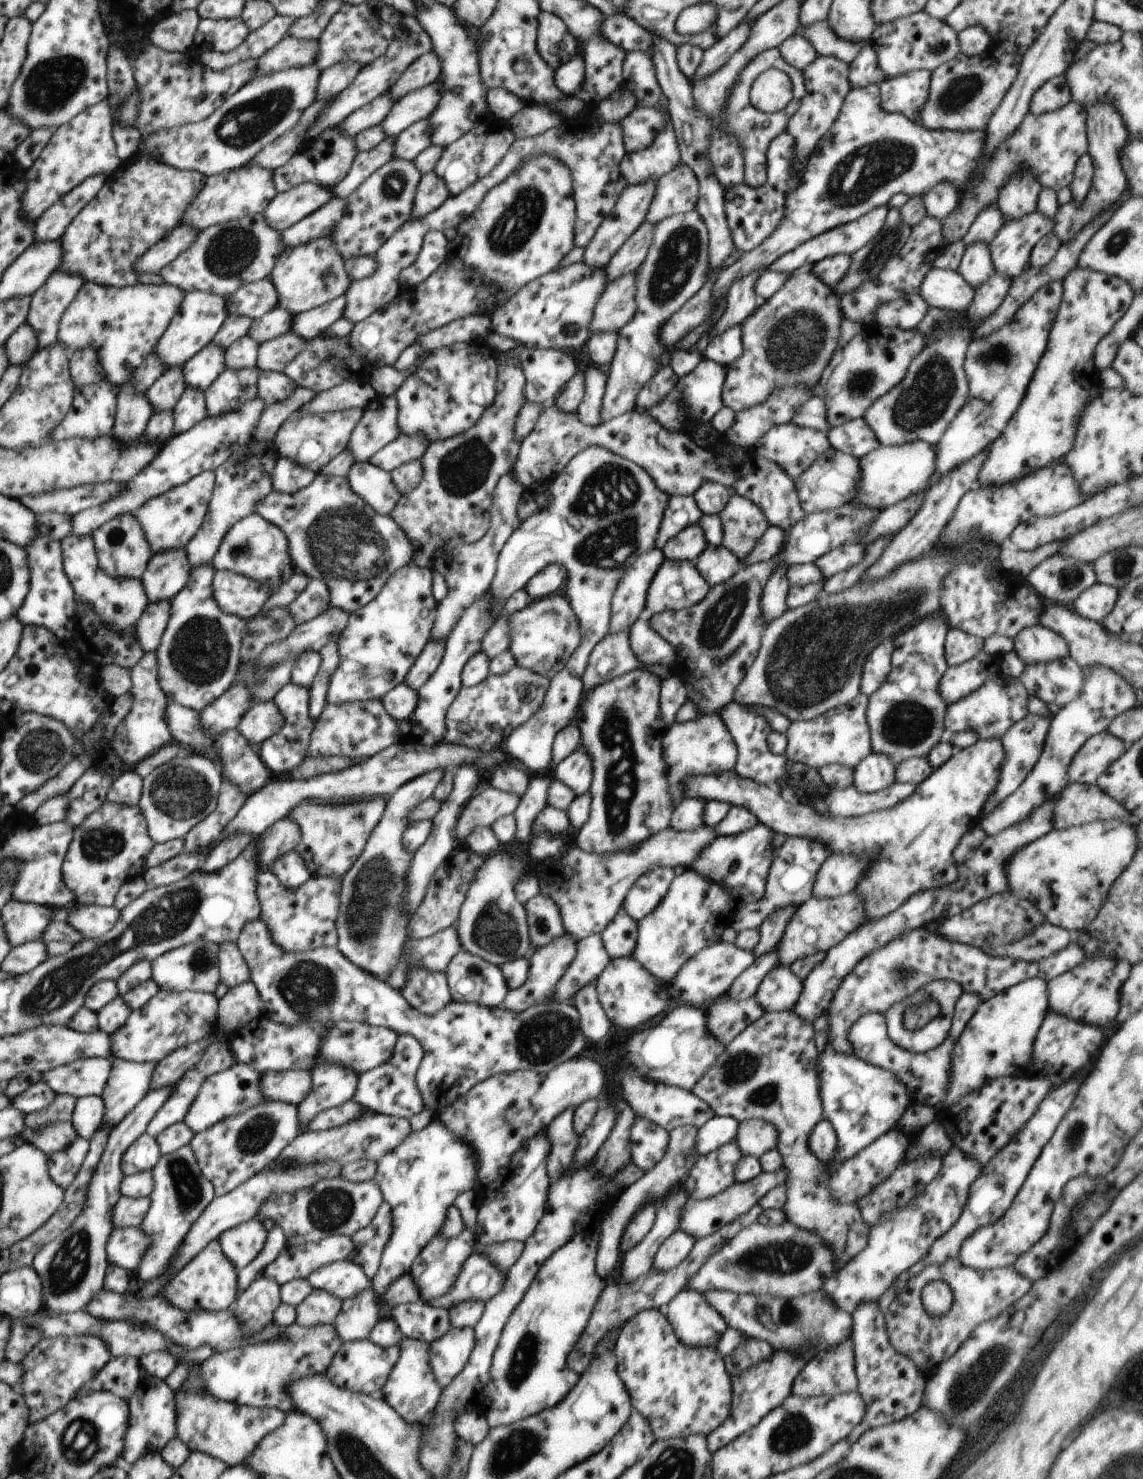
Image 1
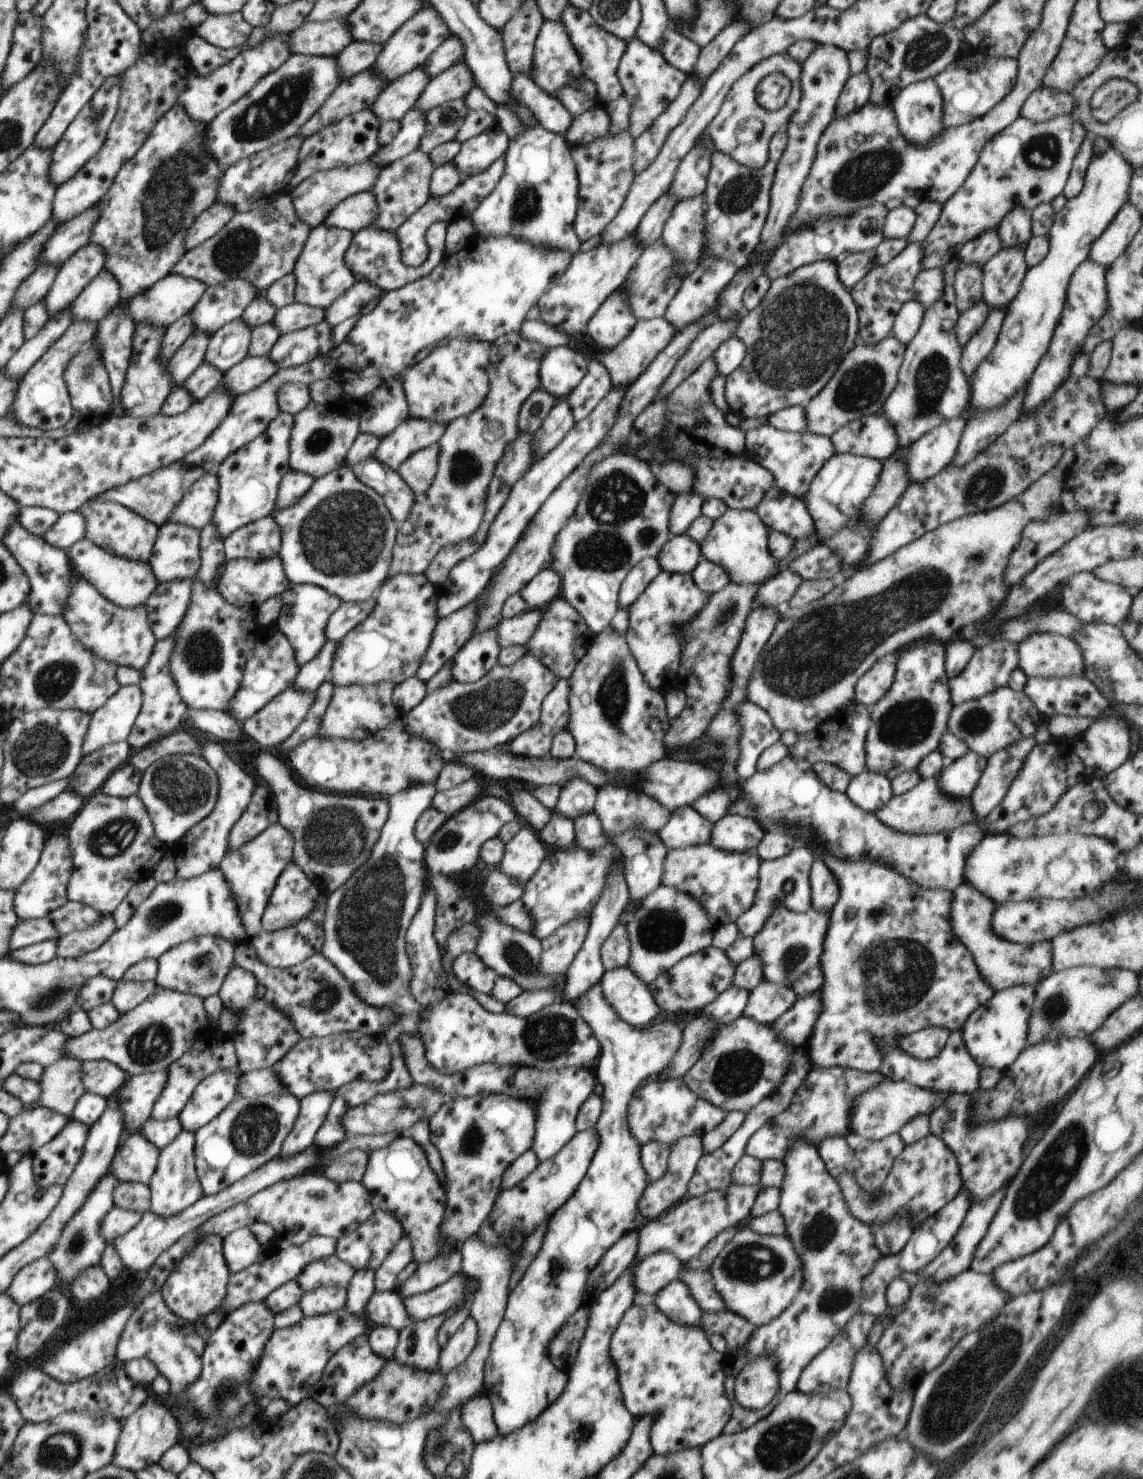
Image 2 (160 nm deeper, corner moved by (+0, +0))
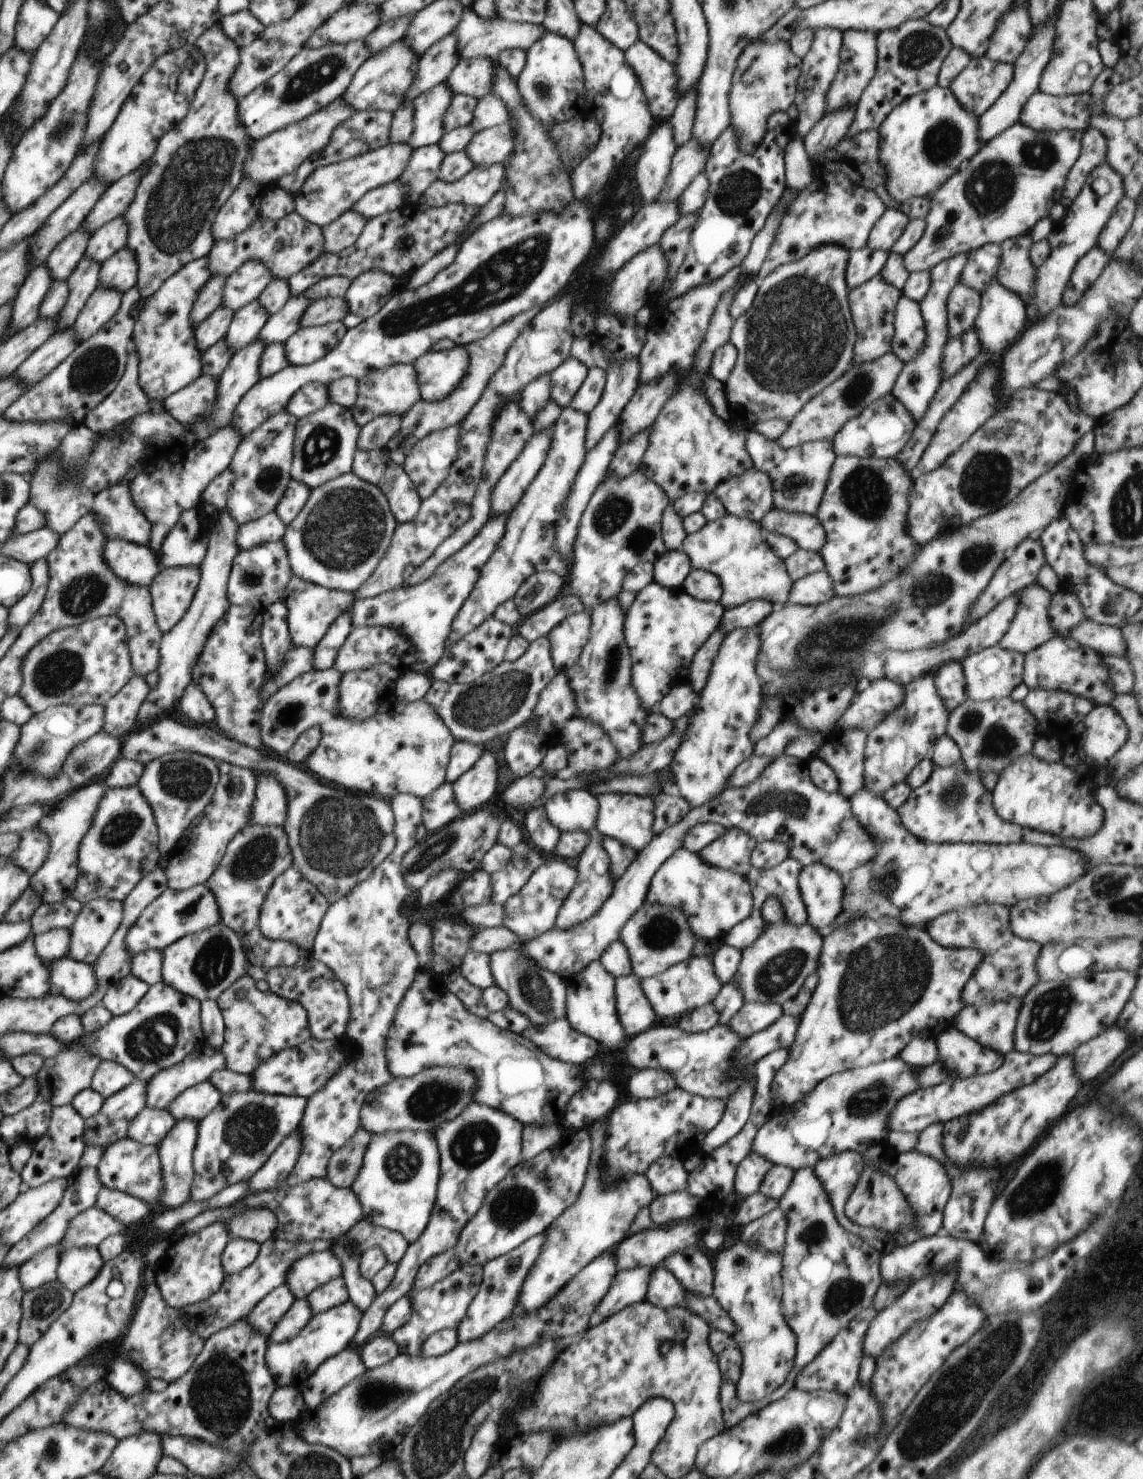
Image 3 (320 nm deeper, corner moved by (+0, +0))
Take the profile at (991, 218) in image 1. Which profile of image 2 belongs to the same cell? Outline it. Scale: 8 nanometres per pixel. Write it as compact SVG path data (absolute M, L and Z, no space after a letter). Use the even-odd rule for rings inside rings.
M998 227L992 230L982 232L978 238L966 242L960 250L958 260L966 262L966 264L976 264L976 266L984 267L988 260L1002 250L1002 242L998 236Z

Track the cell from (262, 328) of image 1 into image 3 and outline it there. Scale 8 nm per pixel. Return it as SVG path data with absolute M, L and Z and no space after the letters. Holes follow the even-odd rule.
M342 297L316 300L304 310L304 316L300 318L300 327L316 327L343 321L348 314L348 302Z

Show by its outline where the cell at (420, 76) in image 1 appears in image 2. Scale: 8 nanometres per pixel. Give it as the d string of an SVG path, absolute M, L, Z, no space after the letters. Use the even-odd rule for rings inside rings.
M450 36L445 42L442 42L441 46L438 46L437 50L434 50L422 64L424 72L434 78L438 74L442 74L444 70L460 64L464 61L464 44L456 38L456 36Z

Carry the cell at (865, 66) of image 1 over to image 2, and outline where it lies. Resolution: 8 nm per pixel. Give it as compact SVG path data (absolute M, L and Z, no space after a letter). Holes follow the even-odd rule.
M866 72L850 76L840 94L840 98L838 98L835 118L842 118L842 116L848 116L850 112L860 110L860 106L869 102L871 92L872 82L870 82Z

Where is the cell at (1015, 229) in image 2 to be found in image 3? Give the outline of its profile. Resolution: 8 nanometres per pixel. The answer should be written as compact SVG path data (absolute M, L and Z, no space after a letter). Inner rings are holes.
M1029 234L1008 238L1001 245L1000 266L996 278L1006 290L1028 302L1034 290L1036 268L1029 258L1032 240Z

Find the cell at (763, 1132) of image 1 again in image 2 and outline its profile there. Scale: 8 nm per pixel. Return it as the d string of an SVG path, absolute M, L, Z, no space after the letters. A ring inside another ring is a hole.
M832 1066L831 1068L814 1068L802 1082L802 1086L796 1090L793 1099L793 1106L784 1110L782 1114L774 1116L761 1128L758 1128L750 1140L748 1140L745 1155L752 1156L759 1161L780 1160L784 1161L784 1156L790 1150L790 1144L794 1140L804 1140L810 1144L820 1144L828 1136L846 1136L850 1133L850 1122L852 1122L852 1104L854 1100L878 1086L884 1080L884 1073L879 1070L868 1074L862 1070L843 1068L842 1066Z

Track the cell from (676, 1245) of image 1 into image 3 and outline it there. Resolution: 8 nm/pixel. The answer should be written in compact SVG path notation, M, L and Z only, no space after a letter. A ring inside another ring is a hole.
M636 1266L636 1268L626 1268L620 1270L602 1298L602 1302L596 1306L596 1314L608 1319L617 1314L620 1310L647 1301L648 1284L650 1276L657 1266Z

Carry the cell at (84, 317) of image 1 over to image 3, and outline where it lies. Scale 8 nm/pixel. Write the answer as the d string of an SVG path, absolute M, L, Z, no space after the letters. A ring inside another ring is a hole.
M124 247L101 264L97 284L124 294L135 287L137 273L136 256L130 248Z

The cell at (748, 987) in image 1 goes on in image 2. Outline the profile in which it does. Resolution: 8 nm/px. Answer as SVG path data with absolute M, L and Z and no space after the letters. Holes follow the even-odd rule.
M732 984L728 990L720 993L711 1004L702 1010L708 1020L727 1025L743 1016L750 992Z

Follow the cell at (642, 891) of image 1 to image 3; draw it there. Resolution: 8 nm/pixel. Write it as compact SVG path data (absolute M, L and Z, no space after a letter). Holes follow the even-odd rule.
M598 794L598 818L596 829L600 834L608 836L632 848L632 852L640 854L642 848L646 848L654 840L652 832L653 816L653 798L648 796L630 796L630 794Z

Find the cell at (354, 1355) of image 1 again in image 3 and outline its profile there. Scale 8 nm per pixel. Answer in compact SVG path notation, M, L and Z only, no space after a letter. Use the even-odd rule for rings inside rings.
M347 1347L345 1350L342 1350L342 1352L322 1362L322 1364L308 1376L308 1380L306 1380L304 1386L299 1384L302 1388L300 1394L302 1398L304 1398L304 1402L306 1402L308 1408L316 1408L318 1404L324 1402L326 1396L330 1396L330 1394L334 1395L334 1392L338 1392L338 1390L341 1390L346 1384L349 1384L352 1380L356 1380L358 1376L362 1376L364 1372L366 1372L366 1366L362 1364L360 1349Z

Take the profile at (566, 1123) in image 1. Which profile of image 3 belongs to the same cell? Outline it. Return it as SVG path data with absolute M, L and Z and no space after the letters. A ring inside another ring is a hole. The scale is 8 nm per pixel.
M419 970L410 984L408 992L402 998L402 1006L398 1006L398 1014L390 1026L386 1038L386 1062L388 1070L395 1078L412 1077L424 1070L436 1067L468 1068L476 1074L473 1101L492 1106L510 1114L522 1124L559 1124L562 1123L568 1102L574 1094L588 1086L584 1080L584 1065L574 1065L548 1058L540 1052L532 1042L518 1034L501 1030L487 1019L478 1018L464 1008L460 998L448 991L442 978L430 970Z

